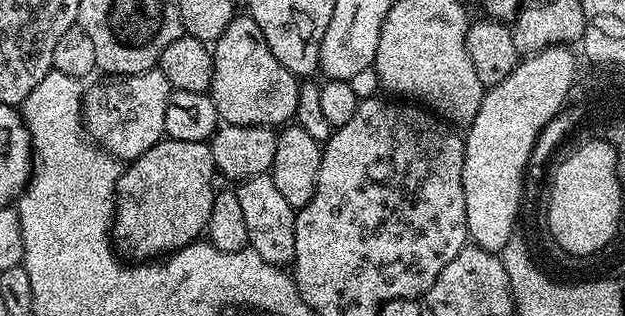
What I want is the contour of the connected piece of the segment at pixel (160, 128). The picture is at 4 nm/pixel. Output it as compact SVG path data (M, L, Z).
M154 68L151 70L145 70L142 74L122 74L120 76L105 76L102 77L102 82L97 82L93 87L86 89L83 94L83 121L85 124L85 133L89 135L92 141L96 142L102 150L112 154L114 158L118 160L132 160L143 156L143 152L147 152L147 148L151 148L157 142L162 141L165 138L165 125L163 124L163 116L167 113L167 100L171 93L171 87L167 76L163 76L163 72L160 68Z

